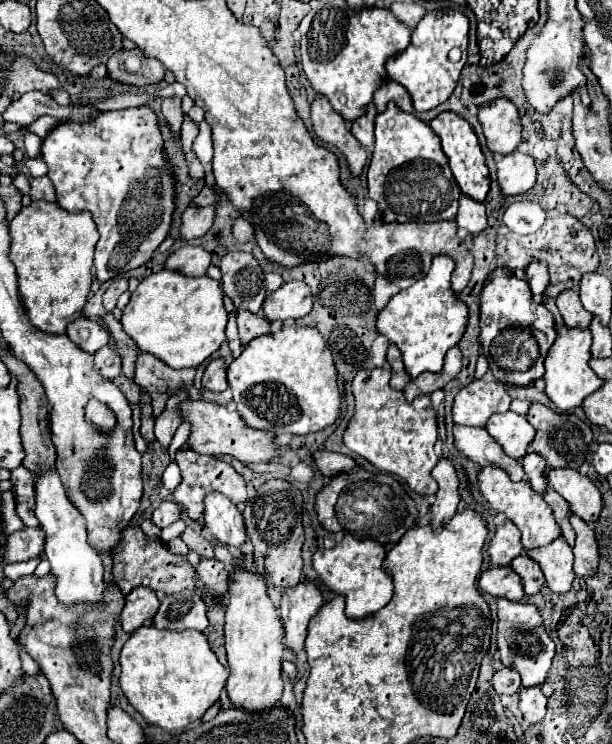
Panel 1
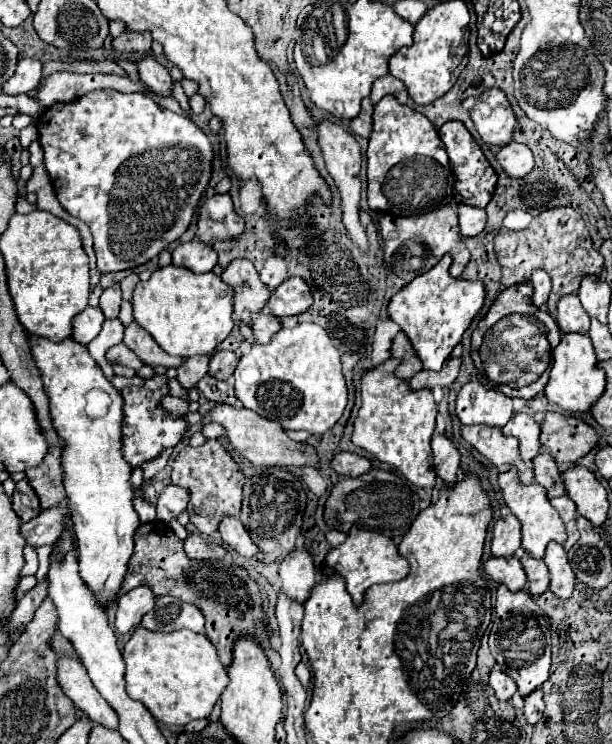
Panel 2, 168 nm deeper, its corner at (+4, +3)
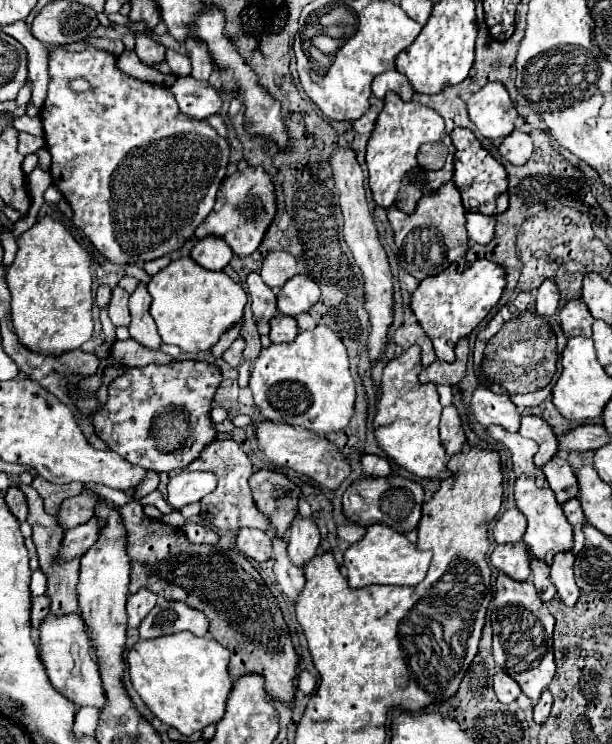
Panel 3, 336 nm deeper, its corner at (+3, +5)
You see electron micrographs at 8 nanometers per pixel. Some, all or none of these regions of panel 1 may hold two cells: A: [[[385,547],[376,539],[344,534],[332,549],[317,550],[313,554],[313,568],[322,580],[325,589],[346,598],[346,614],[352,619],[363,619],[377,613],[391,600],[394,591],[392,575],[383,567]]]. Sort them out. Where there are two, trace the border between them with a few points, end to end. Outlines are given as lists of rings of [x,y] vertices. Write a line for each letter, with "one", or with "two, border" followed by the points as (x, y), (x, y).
A: one

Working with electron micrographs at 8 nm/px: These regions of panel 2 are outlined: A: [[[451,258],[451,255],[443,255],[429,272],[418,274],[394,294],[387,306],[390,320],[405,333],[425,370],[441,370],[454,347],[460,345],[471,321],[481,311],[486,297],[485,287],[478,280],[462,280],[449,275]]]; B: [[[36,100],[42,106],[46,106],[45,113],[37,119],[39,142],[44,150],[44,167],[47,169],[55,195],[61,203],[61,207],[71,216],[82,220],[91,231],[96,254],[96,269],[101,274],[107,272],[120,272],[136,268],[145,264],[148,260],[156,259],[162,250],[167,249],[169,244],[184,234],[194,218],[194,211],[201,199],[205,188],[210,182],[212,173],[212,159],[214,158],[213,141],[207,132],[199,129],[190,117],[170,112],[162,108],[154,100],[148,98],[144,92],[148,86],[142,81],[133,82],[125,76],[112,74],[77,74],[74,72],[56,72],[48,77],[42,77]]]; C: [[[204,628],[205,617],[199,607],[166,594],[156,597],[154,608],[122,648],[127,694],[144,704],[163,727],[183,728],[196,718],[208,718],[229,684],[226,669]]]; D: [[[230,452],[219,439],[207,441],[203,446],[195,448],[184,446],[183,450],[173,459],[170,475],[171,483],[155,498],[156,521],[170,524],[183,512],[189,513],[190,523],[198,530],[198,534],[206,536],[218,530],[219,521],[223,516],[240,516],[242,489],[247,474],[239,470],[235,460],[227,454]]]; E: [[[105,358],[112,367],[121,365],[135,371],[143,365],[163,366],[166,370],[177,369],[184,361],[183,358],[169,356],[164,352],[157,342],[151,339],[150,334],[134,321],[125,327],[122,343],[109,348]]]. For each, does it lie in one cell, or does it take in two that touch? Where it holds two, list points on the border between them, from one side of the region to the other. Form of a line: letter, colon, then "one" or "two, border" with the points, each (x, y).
A: one
B: two, border (143, 93), (121, 92), (109, 88), (95, 89), (70, 101), (53, 103), (46, 108)
C: two, border (140, 624), (142, 627), (154, 631), (174, 631), (186, 628), (203, 633)
D: two, border (170, 484), (173, 483), (181, 486), (188, 492), (189, 497), (186, 511)
E: two, border (121, 343), (133, 353), (144, 364)

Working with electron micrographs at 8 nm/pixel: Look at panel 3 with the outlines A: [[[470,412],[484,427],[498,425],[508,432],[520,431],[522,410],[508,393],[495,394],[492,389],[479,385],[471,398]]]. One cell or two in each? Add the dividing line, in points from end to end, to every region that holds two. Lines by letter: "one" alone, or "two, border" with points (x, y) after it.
A: one

